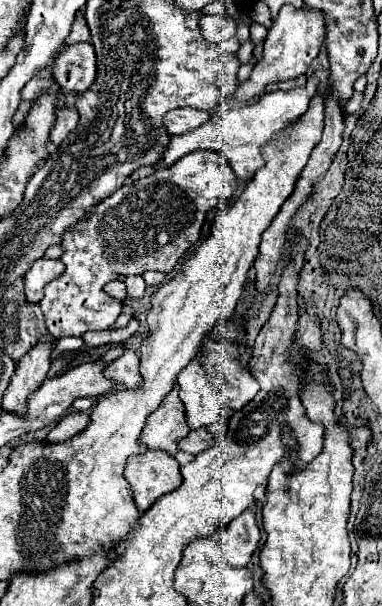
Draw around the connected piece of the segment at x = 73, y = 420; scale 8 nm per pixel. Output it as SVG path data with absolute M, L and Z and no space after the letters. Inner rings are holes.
M79 411L67 413L67 415L61 417L61 421L57 423L57 427L49 431L47 441L49 441L49 443L67 441L67 439L71 439L73 435L81 433L87 425L89 425L89 415L87 415L87 413L79 413Z

